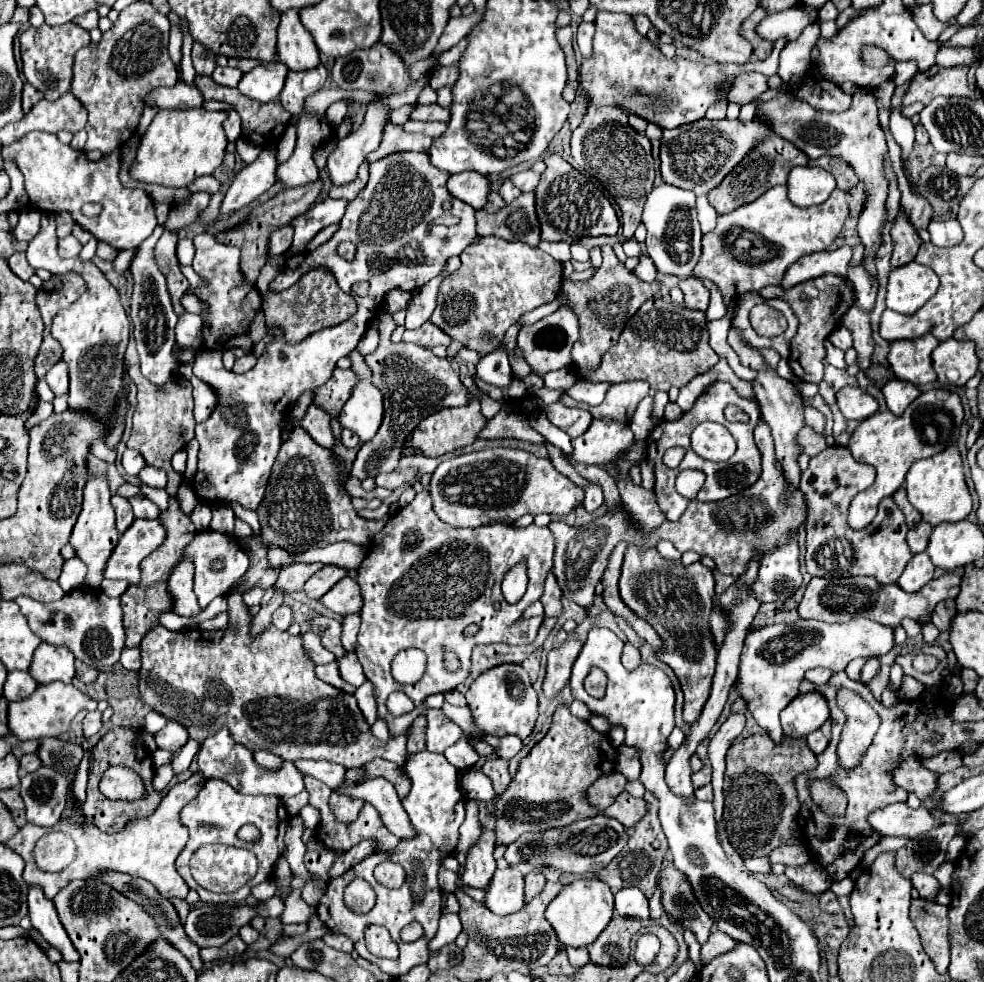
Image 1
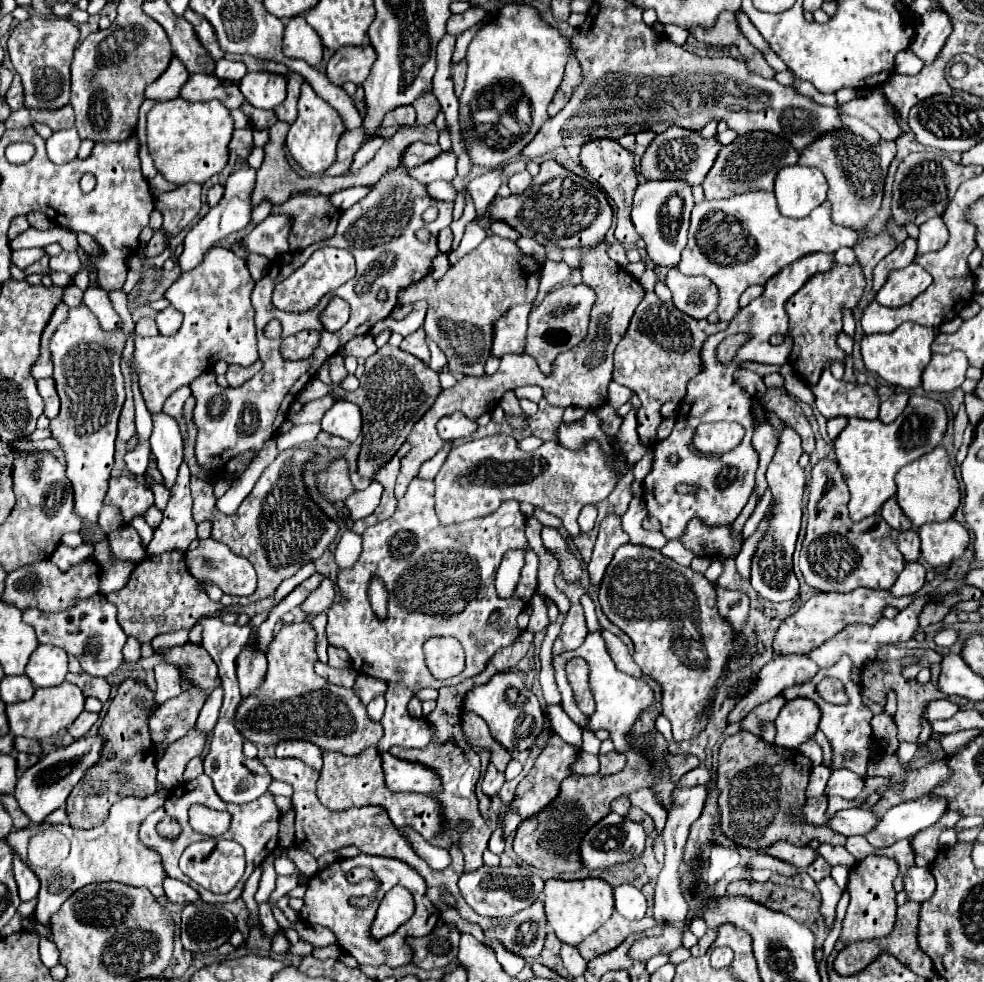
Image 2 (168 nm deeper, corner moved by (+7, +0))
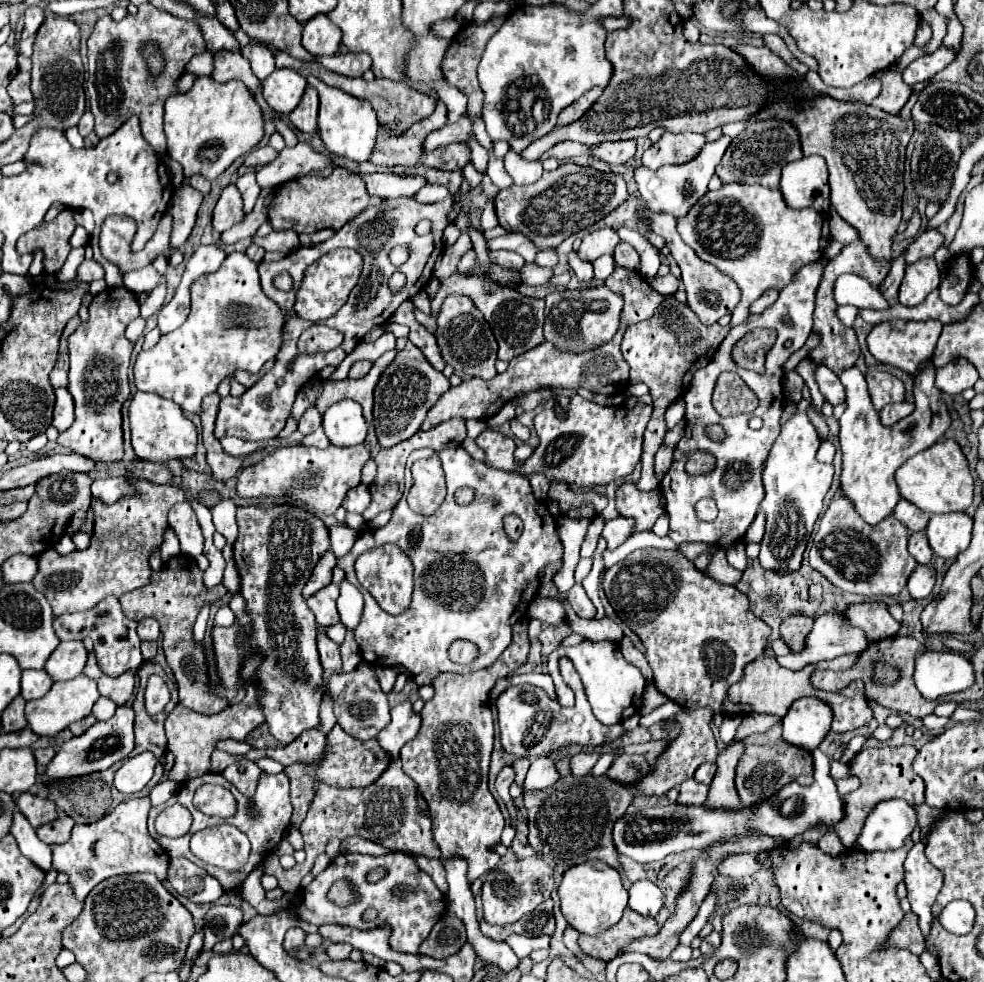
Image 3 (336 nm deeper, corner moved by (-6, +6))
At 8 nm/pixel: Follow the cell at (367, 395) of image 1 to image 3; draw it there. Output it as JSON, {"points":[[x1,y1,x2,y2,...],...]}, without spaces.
{"points":[[337,401,323,413,323,429,333,445,359,445,367,435,367,421,359,403]]}

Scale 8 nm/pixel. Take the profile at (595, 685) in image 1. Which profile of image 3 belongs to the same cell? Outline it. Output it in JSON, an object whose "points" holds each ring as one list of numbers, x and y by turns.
{"points":[[564,657,559,661,559,669,562,677,575,693,575,707,567,709,561,707,557,701,551,701,547,693,535,685,517,685,509,687,497,697,497,723,501,731,501,743,507,753,517,757,529,757,529,755,549,755,557,751,559,747,577,743,577,745,603,745,615,741,619,735,623,735,621,725,607,727,591,711,591,705,587,701,587,695,583,683,576,672,570,659]]}

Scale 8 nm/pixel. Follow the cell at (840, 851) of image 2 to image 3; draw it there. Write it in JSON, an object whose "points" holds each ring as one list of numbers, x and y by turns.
{"points":[[901,745,901,747,879,747,879,749,863,749,855,755,851,763,855,763,855,775,861,781,861,787,849,795,845,795,845,807,849,811,849,817,845,817,845,823,837,823,833,831,839,835,841,843,849,849,855,839,861,833,861,827,873,807,885,799,905,799,907,803,921,805,925,799,925,783,923,779,913,771,913,759,917,751,911,745]]}

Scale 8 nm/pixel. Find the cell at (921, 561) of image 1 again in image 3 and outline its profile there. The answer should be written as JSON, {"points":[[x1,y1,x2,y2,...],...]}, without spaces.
{"points":[[917,565,907,581,907,589,911,597,913,599,927,597,935,585,935,579,937,579,937,571,933,565]]}

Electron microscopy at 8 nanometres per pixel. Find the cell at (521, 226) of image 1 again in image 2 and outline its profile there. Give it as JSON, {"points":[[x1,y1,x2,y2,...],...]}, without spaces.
{"points":[[502,221,492,223,492,225,490,225,490,231,492,231,494,235,504,237,504,239,510,239,510,241,516,241,516,239,520,237,520,235,516,233,516,229,512,229,510,225,506,225,506,223,502,223]]}

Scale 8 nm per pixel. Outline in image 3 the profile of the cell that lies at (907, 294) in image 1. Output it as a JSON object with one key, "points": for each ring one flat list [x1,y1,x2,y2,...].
{"points":[[933,257,919,259,905,269,905,277,899,287,899,303,913,307,919,305,941,283,941,271]]}

